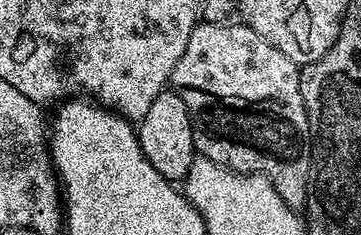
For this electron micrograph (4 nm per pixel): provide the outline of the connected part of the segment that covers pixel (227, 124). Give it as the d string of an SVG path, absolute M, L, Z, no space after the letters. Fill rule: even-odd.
M198 21L197 26L191 32L191 40L187 40L187 48L183 48L183 56L179 56L179 64L169 77L169 86L184 100L189 109L189 115L193 117L193 148L200 157L211 160L220 166L226 166L228 170L236 174L261 174L272 184L275 192L283 196L283 200L293 210L300 211L305 204L307 196L307 184L309 183L309 155L311 153L311 135L309 133L309 117L303 104L301 95L301 71L297 63L292 62L279 48L275 48L263 36L256 34L251 27L244 24L229 26L219 22Z

